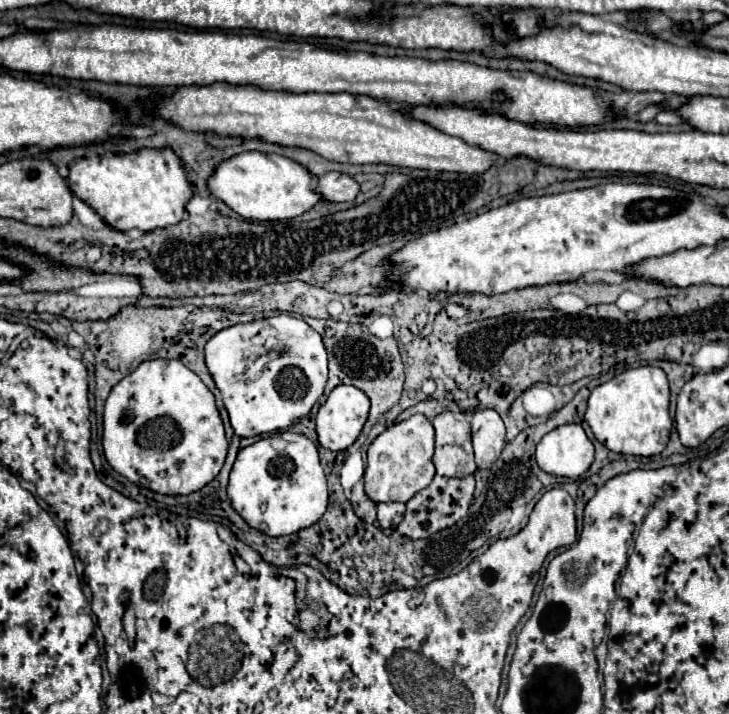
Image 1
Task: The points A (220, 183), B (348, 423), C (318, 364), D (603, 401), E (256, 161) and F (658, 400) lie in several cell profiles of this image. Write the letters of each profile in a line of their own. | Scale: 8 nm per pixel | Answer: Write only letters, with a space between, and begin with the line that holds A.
A E
B
C
D F

